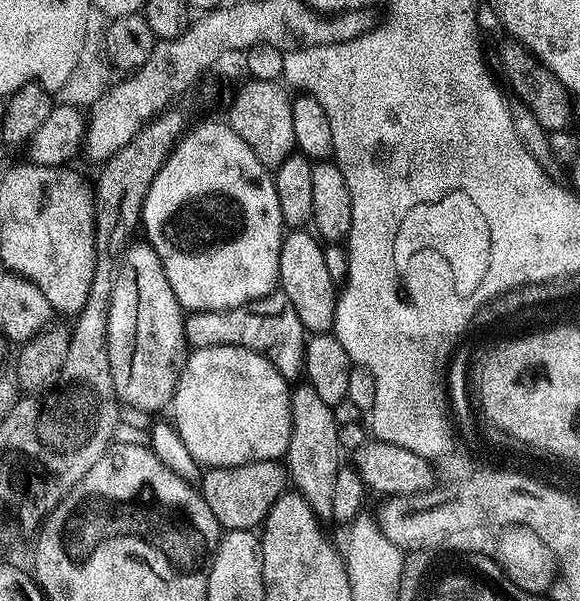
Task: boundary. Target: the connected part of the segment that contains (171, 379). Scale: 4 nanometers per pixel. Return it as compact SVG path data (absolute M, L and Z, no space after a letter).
M143 239L128 245L123 252L123 258L119 261L119 270L113 283L107 324L109 371L113 375L115 395L124 406L132 405L143 413L155 413L158 409L166 410L170 406L183 364L189 356L184 320L185 311L177 303L177 295L173 295L169 279L165 279L165 271L161 267L161 259L155 248Z

